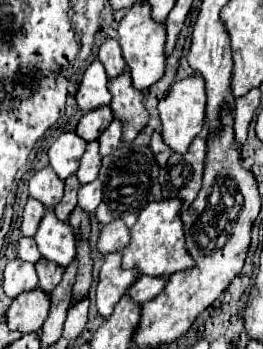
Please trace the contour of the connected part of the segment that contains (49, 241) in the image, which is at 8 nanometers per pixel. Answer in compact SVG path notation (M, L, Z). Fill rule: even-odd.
M52 208L46 210L34 240L42 258L52 260L64 268L76 258L76 232L68 222L58 220Z

